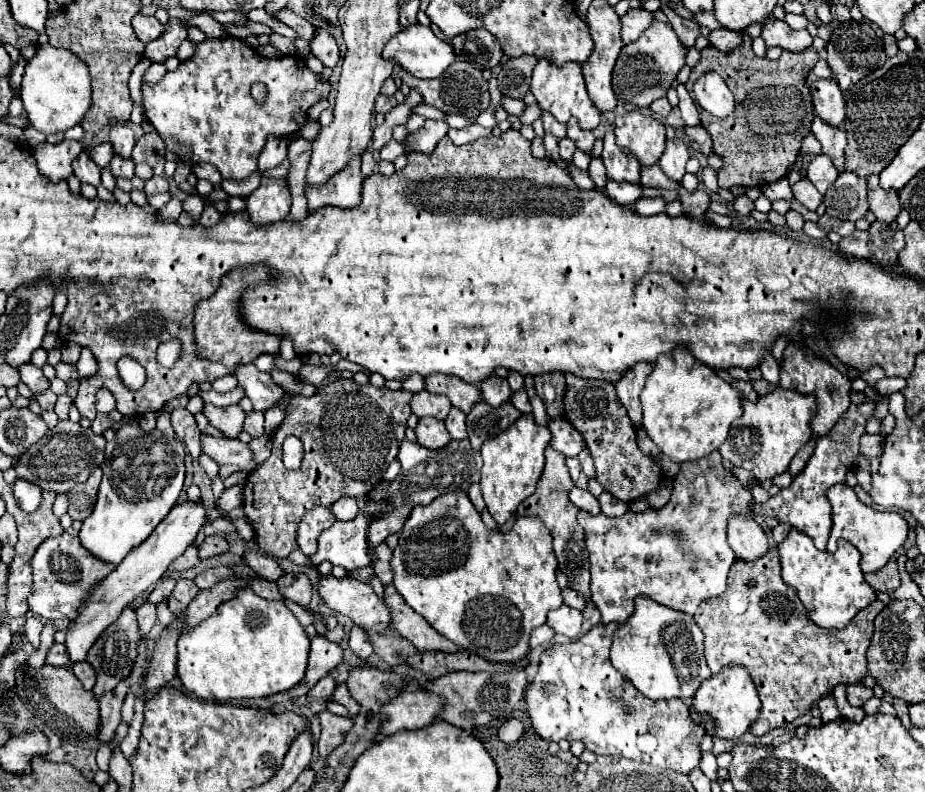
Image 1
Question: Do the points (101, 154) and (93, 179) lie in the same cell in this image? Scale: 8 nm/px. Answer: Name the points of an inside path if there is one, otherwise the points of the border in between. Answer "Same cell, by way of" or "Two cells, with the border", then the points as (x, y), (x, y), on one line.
Two cells, with the border (88, 150), (88, 155), (92, 158), (92, 161), (94, 161), (94, 163), (96, 163), (96, 165), (99, 165), (101, 168)

